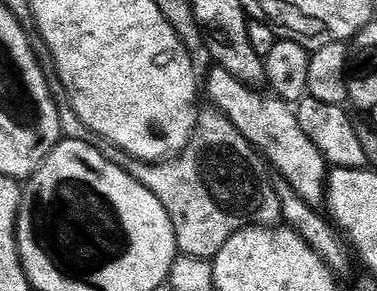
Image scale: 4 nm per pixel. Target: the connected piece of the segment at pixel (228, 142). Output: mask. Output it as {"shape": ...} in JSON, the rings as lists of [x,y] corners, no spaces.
{"shape":[[[69,106],[59,109],[59,117],[63,119],[63,135],[69,140],[80,140],[86,144],[92,144],[94,148],[106,156],[109,162],[113,162],[118,168],[123,168],[137,182],[141,182],[149,189],[165,206],[165,210],[171,219],[171,225],[175,231],[175,247],[184,256],[201,258],[214,261],[215,256],[242,228],[258,226],[270,228],[282,221],[281,202],[277,198],[275,181],[272,169],[259,149],[249,143],[243,135],[229,122],[229,118],[218,110],[204,111],[199,118],[199,124],[191,136],[189,143],[178,153],[177,158],[168,159],[166,162],[148,162],[138,160],[123,152],[115,144],[110,144],[105,138],[101,138],[89,126],[81,122],[81,118]]]}

